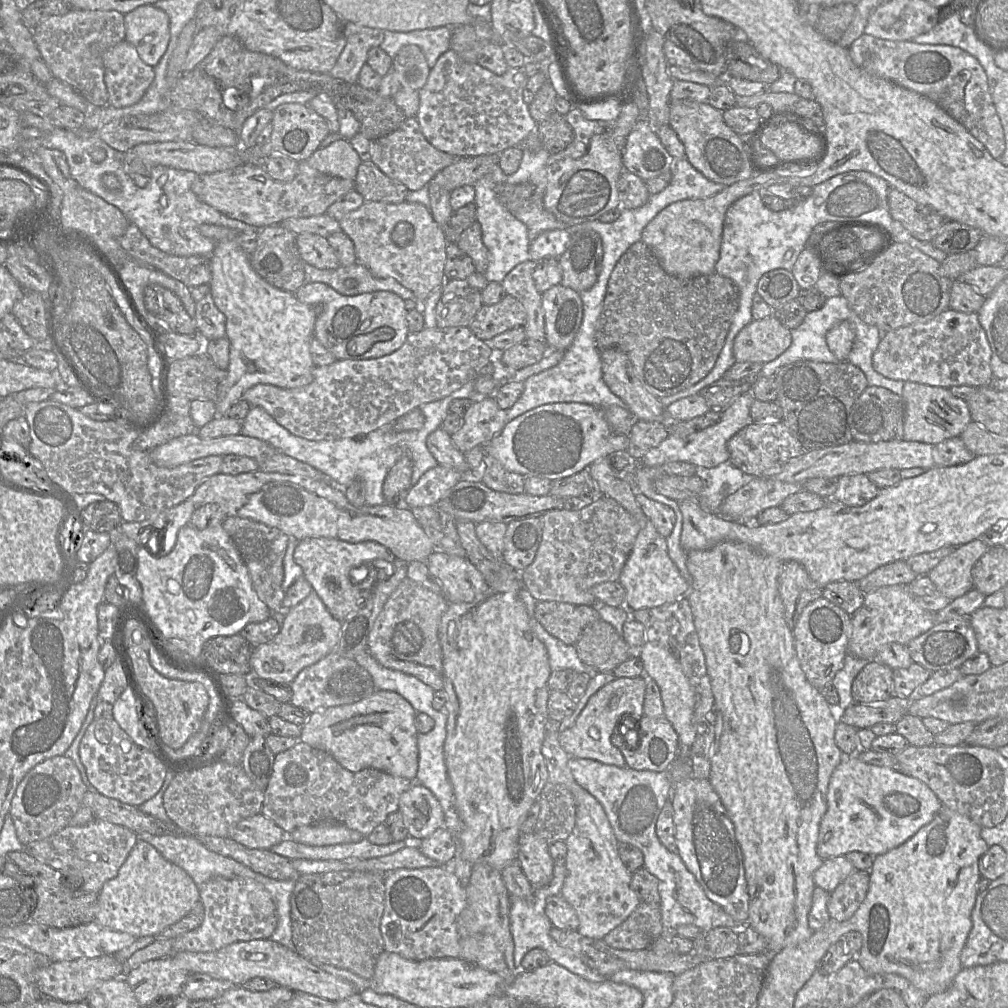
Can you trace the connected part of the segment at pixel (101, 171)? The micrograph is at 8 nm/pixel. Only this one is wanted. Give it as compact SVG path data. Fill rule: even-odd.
M21 113L21 125L22 127L35 127L41 131L42 135L40 146L57 149L65 154L70 175L81 187L101 198L103 198L104 195L112 195L112 191L103 187L101 178L104 174L116 172L118 169L123 169L123 157L125 152L120 152L111 148L100 138L81 138L76 132L70 129L55 127L43 117L32 113ZM96 147L103 149L106 154L105 160L99 163L94 162L91 157L91 151Z

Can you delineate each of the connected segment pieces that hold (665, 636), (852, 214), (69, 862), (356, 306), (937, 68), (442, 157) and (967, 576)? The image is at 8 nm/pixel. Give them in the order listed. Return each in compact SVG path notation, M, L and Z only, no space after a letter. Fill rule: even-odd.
M686 597L660 607L643 608L630 611L630 616L645 628L645 639L666 648L681 664L684 674L695 693L693 723L696 730L695 740L690 750L692 775L698 779L709 779L711 751L715 739L716 711L714 695L701 649L698 634L693 622L690 603Z
M848 171L837 174L812 188L812 194L809 197L803 199L797 206L787 208L782 211L772 211L767 208L761 199L761 194L759 191L753 191L739 198L728 208L723 222L720 255L715 266L715 272L721 276L731 279L737 285L740 293L739 307L733 316L725 343L713 369L706 377L696 384L670 396L659 398L665 408L681 398L699 393L699 391L705 386L722 378L726 371L736 362L733 354L734 339L736 335L753 320L752 301L753 296L757 292L757 283L759 279L763 274L771 270L782 268L791 271L799 254L807 246L808 238L816 225L821 223L824 224L826 222L845 220L869 220L879 222L888 229L895 242L907 243L912 247L919 249L924 254L934 258L940 264L947 257L947 254L944 251L936 248L931 241L922 241L913 237L899 221L893 219L890 214L888 204L890 185L883 178L880 178L867 171Z
M96 818L84 826L68 825L48 838L24 846L24 850L41 862L61 872L64 882L68 886L73 888L72 884L67 880L67 876L79 876L82 879L82 886L78 888L79 890L99 893L105 882L117 876L119 869L137 841L138 835L130 829Z
M305 282L295 292L295 296L304 304L322 307L322 311L315 322L314 335L337 360L366 360L384 357L398 350L405 343L410 333L407 326L407 309L404 300L390 291L380 290L347 296L338 293L322 282Z
M865 33L850 45L848 51L858 67L934 101L977 138L993 158L998 159L1004 153L1004 131L989 91L986 73L969 53L950 45L893 41Z
M417 117L407 118L392 133L371 143L371 161L389 178L403 184L409 191L428 185L434 176L460 157L441 152L424 137Z
M979 537L955 547L927 576L951 601L973 588L972 569L989 547Z

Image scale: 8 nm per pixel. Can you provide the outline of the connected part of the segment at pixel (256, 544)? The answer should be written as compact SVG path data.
M228 516L222 523L222 527L237 547L248 569L252 586L259 599L264 602L272 612L281 611L285 596L285 592L281 587L284 576L283 559L289 536L278 528L237 516Z

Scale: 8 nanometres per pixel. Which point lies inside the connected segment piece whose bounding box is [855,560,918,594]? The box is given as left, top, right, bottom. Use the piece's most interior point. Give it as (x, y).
(899, 572)

